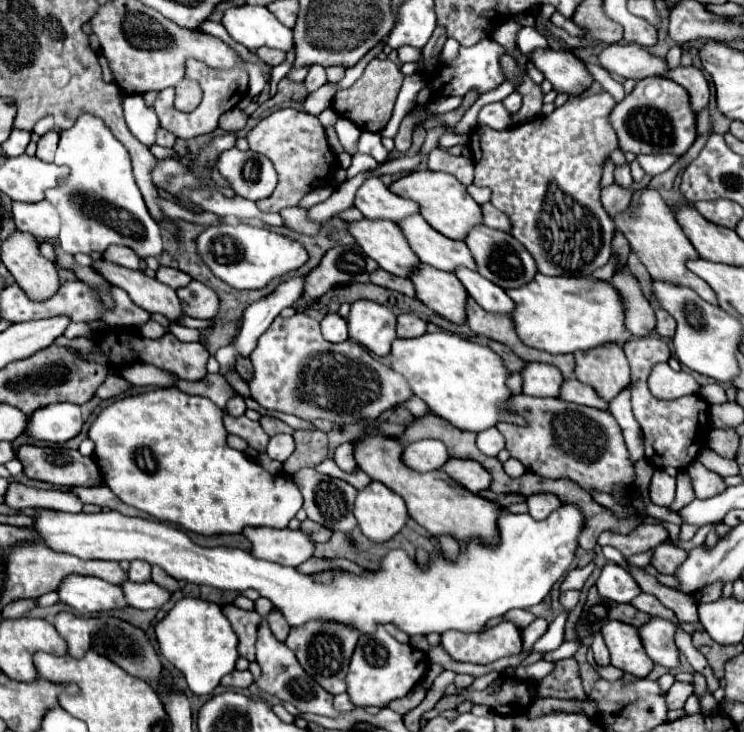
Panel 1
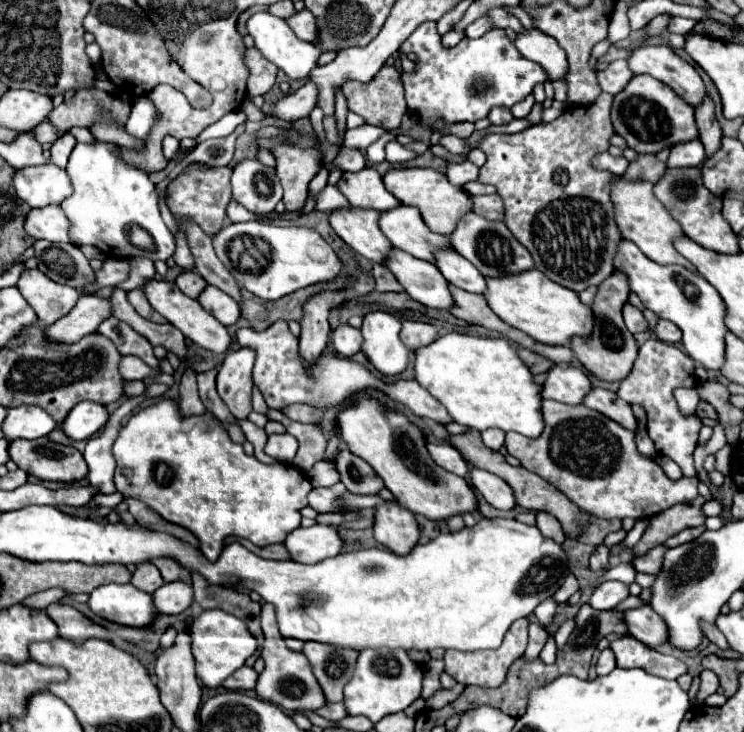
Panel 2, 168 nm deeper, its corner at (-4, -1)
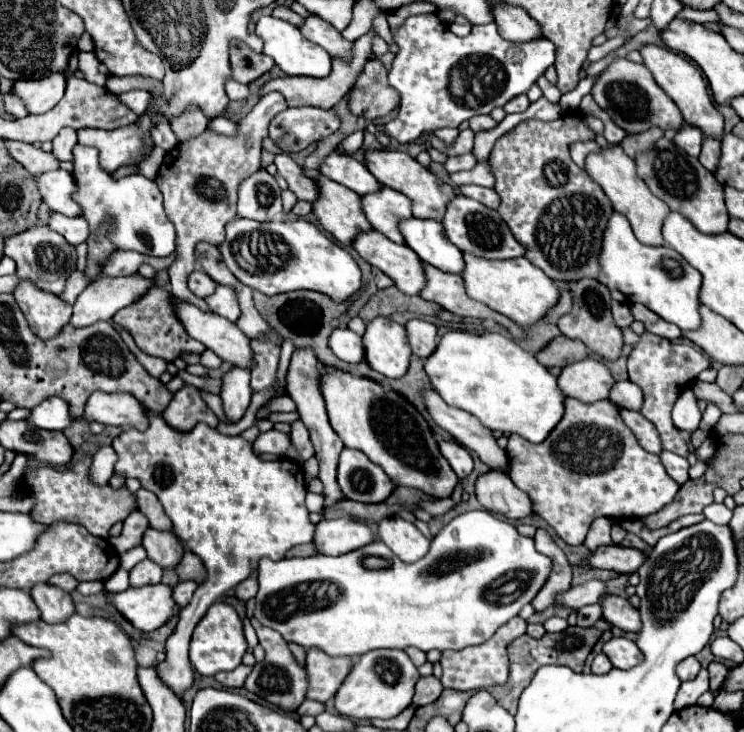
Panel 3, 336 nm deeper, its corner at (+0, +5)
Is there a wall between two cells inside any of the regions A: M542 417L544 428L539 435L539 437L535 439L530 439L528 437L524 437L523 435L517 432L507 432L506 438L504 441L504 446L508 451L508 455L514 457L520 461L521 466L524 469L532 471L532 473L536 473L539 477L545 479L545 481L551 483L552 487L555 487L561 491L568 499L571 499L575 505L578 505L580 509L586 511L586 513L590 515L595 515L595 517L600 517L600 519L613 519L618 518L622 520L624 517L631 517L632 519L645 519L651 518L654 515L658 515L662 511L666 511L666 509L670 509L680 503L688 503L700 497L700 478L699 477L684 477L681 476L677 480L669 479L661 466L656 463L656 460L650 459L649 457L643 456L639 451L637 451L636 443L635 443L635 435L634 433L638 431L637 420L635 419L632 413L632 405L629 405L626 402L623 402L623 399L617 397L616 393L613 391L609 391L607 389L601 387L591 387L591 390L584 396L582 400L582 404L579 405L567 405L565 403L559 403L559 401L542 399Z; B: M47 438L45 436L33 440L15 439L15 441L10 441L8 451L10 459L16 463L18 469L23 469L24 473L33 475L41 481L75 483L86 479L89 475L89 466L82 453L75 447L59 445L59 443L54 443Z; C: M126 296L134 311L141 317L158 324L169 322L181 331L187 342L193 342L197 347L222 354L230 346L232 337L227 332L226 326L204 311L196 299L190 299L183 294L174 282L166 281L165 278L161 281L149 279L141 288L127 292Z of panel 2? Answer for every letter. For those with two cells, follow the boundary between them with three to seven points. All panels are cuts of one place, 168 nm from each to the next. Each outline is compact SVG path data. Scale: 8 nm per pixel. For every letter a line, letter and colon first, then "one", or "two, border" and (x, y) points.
A: two, border (582, 404), (598, 410), (634, 432)
B: one
C: two, border (141, 288), (146, 300), (166, 321)

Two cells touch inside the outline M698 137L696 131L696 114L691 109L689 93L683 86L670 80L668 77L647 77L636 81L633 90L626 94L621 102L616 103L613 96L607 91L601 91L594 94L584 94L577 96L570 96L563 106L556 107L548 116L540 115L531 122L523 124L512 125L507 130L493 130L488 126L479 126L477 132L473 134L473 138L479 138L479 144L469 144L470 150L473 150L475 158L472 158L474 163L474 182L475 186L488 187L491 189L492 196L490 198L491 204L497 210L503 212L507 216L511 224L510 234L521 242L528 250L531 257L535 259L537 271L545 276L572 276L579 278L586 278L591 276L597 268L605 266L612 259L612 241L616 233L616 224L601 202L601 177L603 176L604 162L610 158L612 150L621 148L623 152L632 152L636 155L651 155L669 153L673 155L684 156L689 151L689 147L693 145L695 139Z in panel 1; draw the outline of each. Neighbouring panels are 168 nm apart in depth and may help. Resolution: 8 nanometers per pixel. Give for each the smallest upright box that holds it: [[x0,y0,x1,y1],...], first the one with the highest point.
[[609,76,698,157],[469,91,618,278]]

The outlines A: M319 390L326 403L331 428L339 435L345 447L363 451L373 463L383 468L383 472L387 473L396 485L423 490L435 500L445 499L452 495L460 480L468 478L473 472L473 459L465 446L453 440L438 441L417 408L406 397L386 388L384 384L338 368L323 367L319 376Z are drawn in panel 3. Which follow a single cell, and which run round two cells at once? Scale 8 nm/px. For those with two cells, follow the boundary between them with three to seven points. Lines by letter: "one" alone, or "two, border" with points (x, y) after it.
A: two, border (439, 441), (437, 443), (438, 449), (459, 480)

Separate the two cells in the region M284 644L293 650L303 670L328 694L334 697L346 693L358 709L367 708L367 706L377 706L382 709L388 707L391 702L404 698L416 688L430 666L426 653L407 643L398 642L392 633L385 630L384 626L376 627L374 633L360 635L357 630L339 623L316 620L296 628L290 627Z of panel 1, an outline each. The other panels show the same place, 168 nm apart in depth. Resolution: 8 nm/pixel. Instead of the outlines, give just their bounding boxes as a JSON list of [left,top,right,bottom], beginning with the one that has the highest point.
[[284,620,359,697],[345,626,429,709]]

